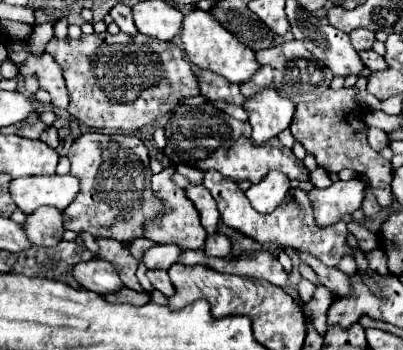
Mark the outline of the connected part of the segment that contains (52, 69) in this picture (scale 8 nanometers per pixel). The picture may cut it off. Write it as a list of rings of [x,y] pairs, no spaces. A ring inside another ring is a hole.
[[[50,54],[42,56],[30,56],[22,66],[20,66],[20,76],[36,76],[40,88],[50,92],[52,104],[56,108],[66,108],[68,106],[68,90],[62,78],[62,68],[56,64],[56,60]]]

